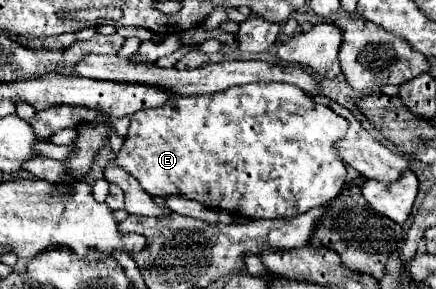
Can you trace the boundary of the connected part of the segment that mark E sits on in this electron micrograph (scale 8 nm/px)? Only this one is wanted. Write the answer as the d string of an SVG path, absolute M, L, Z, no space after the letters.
M248 83L248 85L236 85L230 89L224 89L220 93L210 93L210 95L196 95L196 97L174 97L168 101L164 107L156 109L142 109L140 113L134 113L128 129L128 135L124 139L122 149L116 155L118 165L122 165L128 173L132 173L142 189L150 195L174 195L182 193L188 199L200 201L206 207L212 209L226 209L234 215L242 215L246 219L282 219L282 217L294 217L300 213L306 213L308 209L320 207L334 199L340 189L346 185L346 165L340 161L336 153L336 143L344 137L348 129L348 121L342 115L336 115L330 107L326 105L316 105L310 95L306 95L302 89L296 89L294 85L288 83Z

